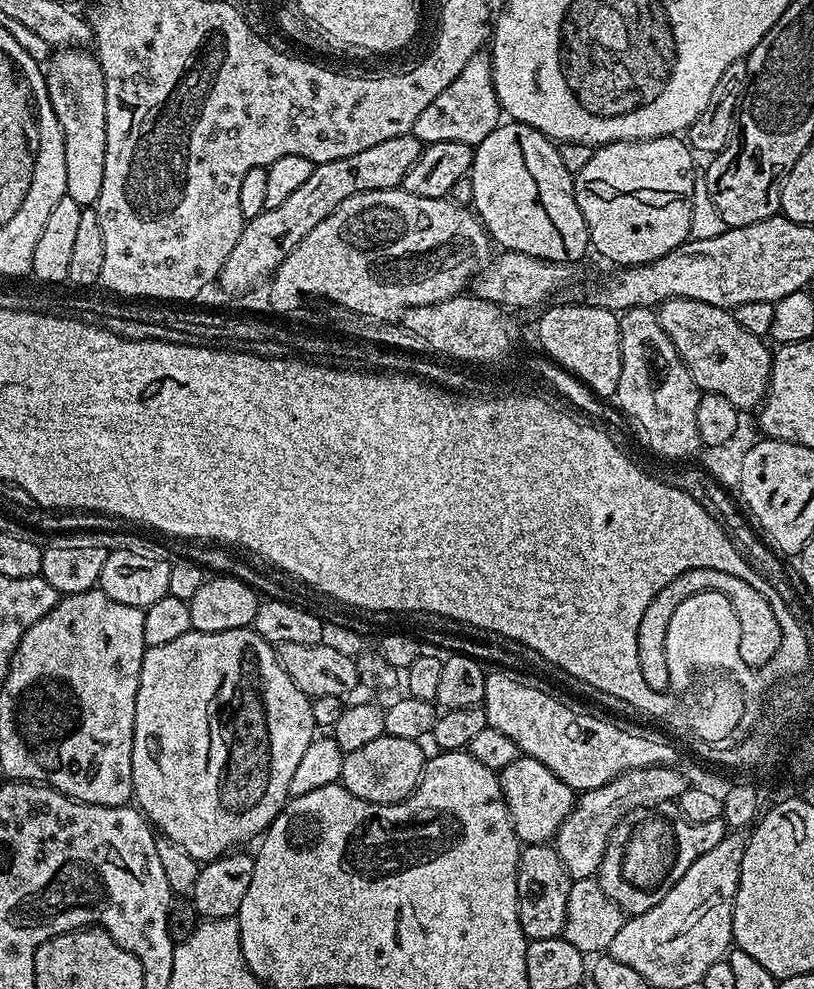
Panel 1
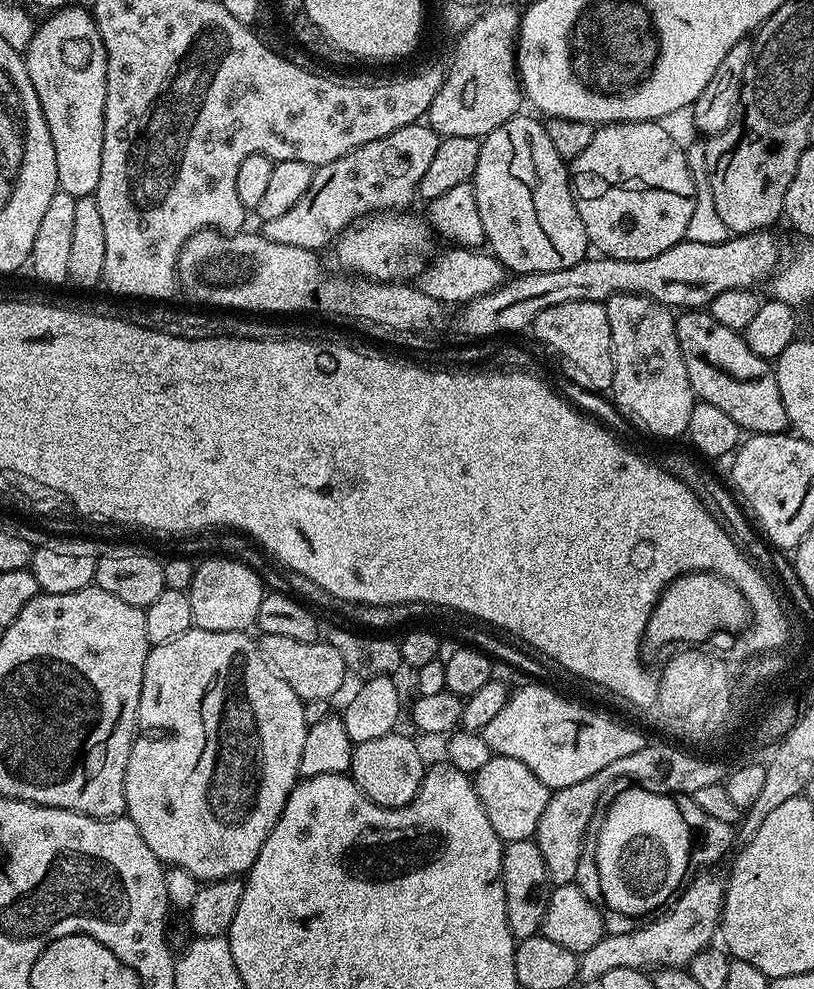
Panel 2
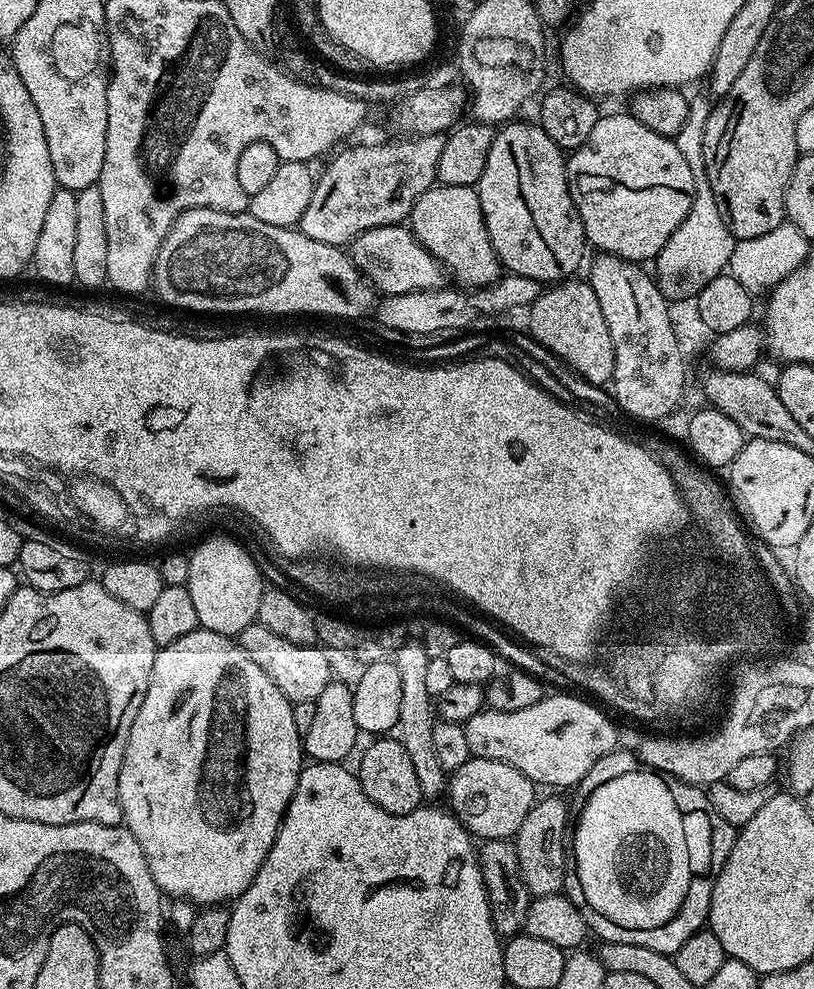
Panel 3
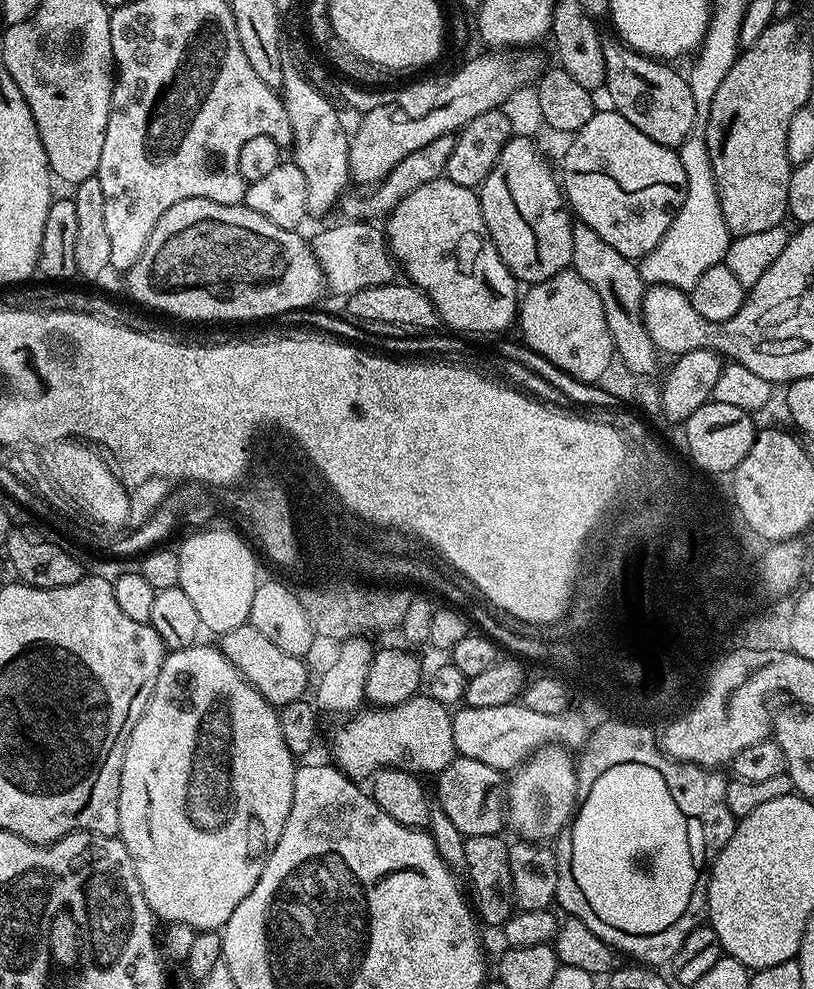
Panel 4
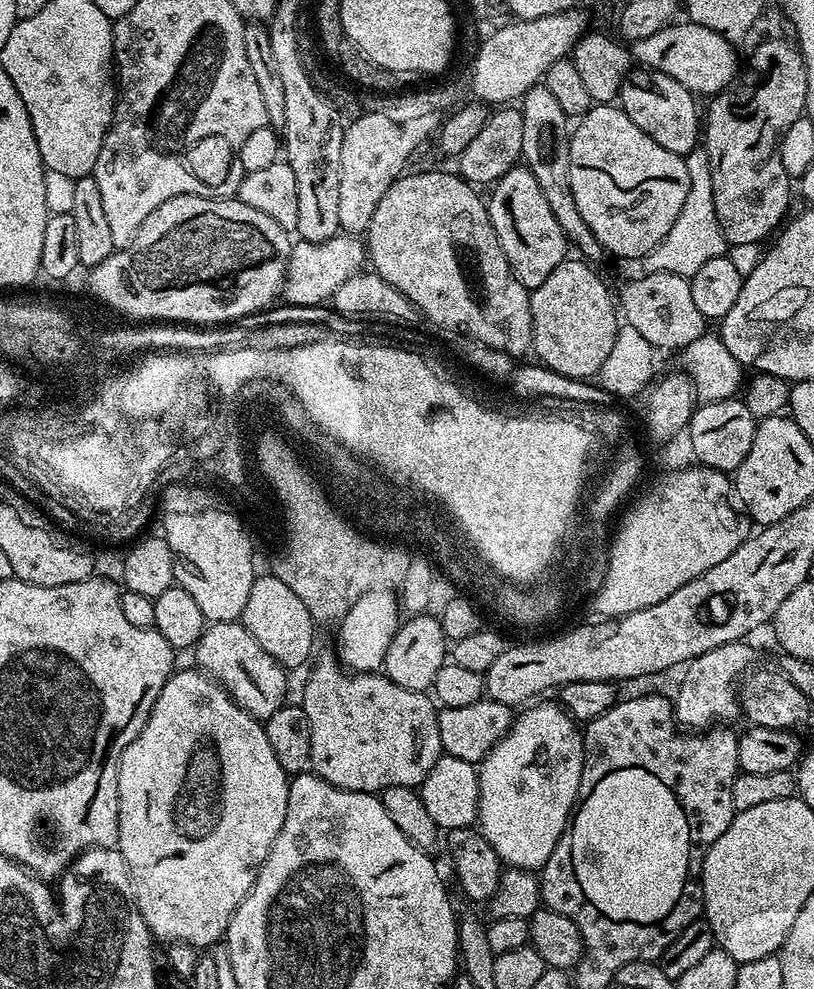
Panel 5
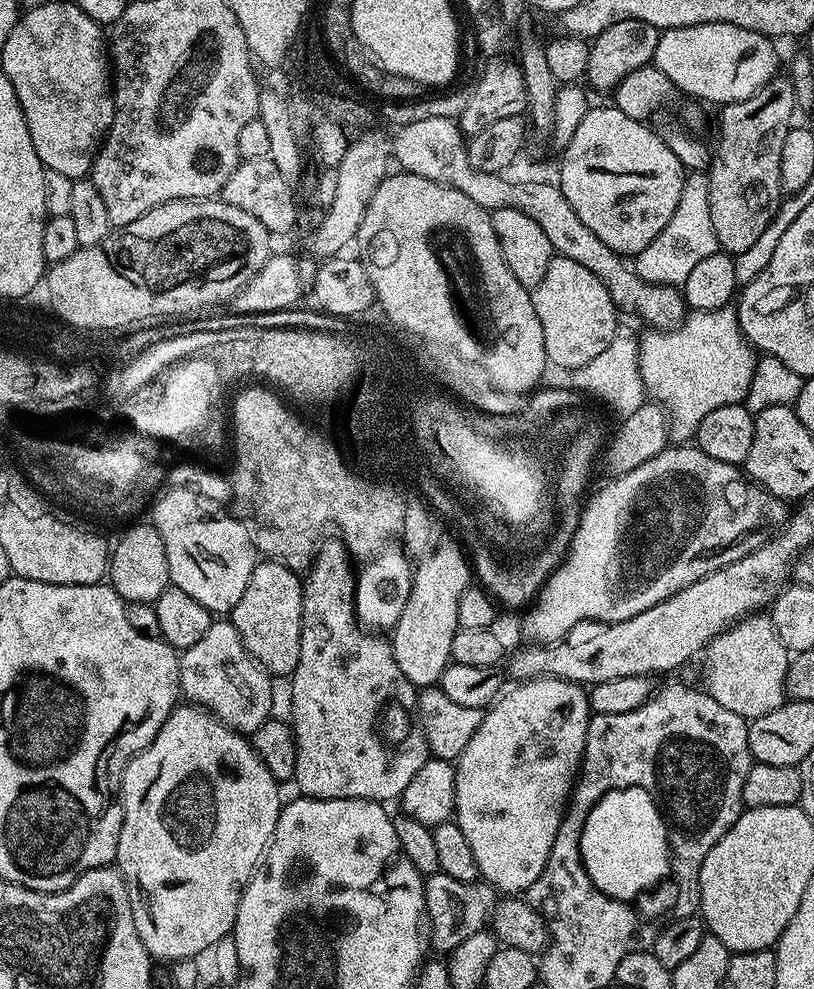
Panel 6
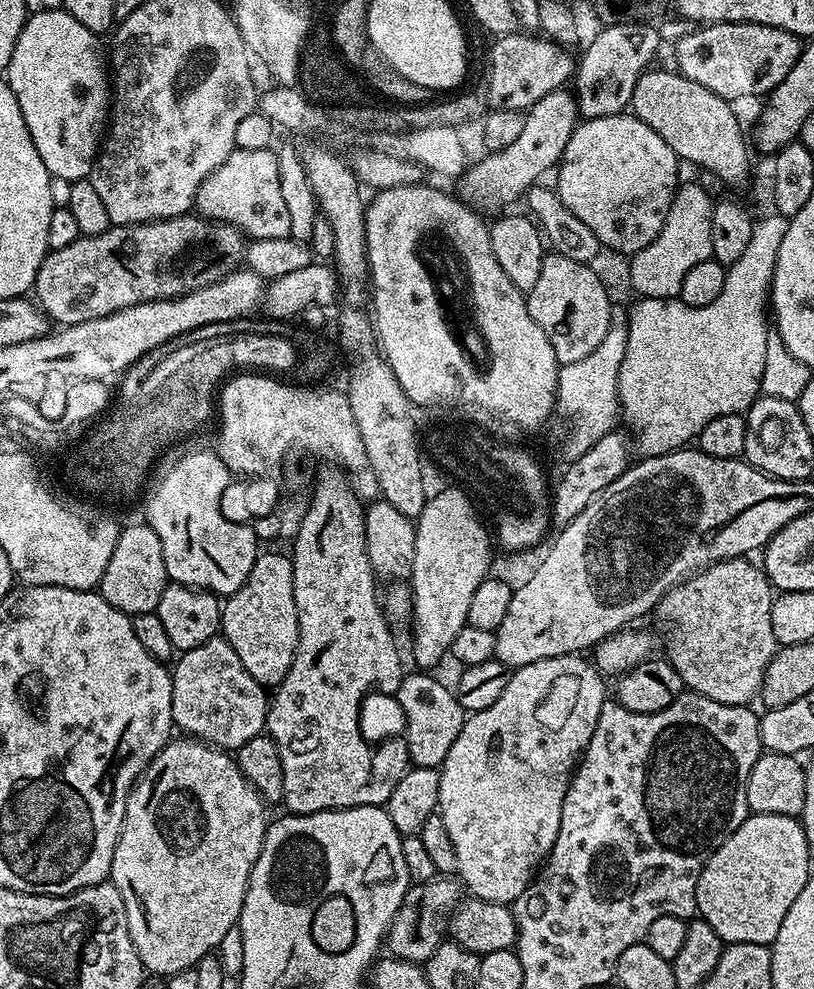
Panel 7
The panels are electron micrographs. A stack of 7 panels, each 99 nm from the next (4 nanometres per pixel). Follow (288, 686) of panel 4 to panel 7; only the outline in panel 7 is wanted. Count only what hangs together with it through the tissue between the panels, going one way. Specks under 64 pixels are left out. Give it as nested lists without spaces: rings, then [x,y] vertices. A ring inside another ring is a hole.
[[[223,635],[211,636],[209,640],[202,642],[202,646],[194,646],[188,652],[180,652],[175,664],[171,669],[172,722],[179,731],[180,728],[184,731],[181,733],[218,748],[238,750],[243,744],[250,742],[250,738],[265,731],[268,723],[269,693],[264,685],[250,678],[246,666],[242,666],[238,654],[234,654],[234,646],[230,646],[230,642],[226,642]]]

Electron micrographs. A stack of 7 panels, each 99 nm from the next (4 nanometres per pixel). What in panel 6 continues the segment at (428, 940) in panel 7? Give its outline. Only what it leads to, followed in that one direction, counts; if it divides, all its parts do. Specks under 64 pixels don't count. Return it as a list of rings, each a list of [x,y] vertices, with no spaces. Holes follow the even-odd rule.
[[[433,872],[424,882],[424,906],[426,909],[426,936],[432,939],[432,944],[440,954],[450,954],[470,934],[478,934],[485,931],[490,917],[498,903],[498,893],[490,884],[483,882],[458,882],[458,878],[450,878],[446,873]]]

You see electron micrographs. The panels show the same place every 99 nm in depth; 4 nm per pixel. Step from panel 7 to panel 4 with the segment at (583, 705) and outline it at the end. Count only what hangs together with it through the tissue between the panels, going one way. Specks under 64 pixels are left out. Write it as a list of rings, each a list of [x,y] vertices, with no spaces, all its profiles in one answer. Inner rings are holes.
[[[549,744],[511,773],[506,784],[506,820],[519,839],[552,842],[569,827],[578,807],[578,793],[577,765],[568,756],[571,755],[567,749]]]

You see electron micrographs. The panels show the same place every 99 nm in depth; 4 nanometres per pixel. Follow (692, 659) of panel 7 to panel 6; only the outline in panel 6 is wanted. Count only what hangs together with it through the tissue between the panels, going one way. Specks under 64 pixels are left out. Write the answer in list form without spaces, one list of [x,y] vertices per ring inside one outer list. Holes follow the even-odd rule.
[[[753,614],[737,620],[710,641],[702,653],[703,660],[703,691],[712,696],[714,702],[726,706],[726,710],[734,710],[734,714],[745,720],[757,720],[762,714],[770,714],[770,710],[778,710],[778,706],[786,703],[790,653],[782,638],[778,638],[771,615]]]

